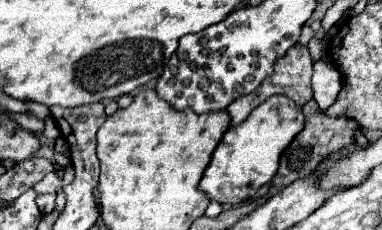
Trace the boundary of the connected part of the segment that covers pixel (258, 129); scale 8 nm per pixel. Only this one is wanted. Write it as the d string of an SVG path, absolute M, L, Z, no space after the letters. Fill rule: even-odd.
M271 96L261 106L257 106L245 122L225 132L213 152L211 164L203 174L201 190L207 192L211 200L231 206L253 198L253 194L263 184L269 184L271 178L277 174L281 152L297 136L297 132L301 132L303 126L303 110L293 100L289 100L287 96Z

